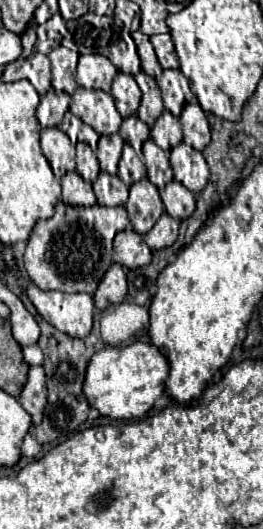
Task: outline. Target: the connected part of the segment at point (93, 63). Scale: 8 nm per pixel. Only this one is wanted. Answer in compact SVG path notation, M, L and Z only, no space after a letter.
M88 54L88 56L80 56L80 60L78 60L76 82L82 88L110 92L110 84L116 74L118 74L116 66L106 56Z

